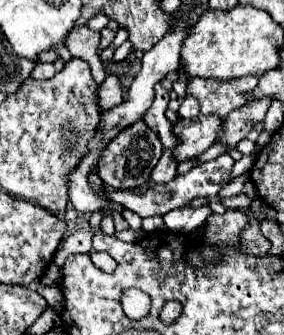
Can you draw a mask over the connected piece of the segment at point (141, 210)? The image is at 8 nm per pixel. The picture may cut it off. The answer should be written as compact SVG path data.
M222 154L216 160L204 162L196 168L192 168L188 174L184 176L176 176L174 180L166 182L166 184L154 184L154 188L150 188L146 194L134 194L134 192L118 192L118 190L110 190L110 200L122 204L124 208L136 212L138 216L146 218L146 216L164 216L168 210L174 208L182 208L188 206L194 198L210 198L210 196L218 196L218 192L230 184L230 172L232 172L234 160L230 160L230 154Z

